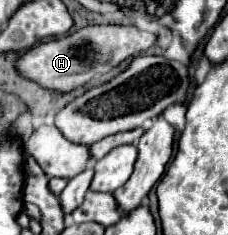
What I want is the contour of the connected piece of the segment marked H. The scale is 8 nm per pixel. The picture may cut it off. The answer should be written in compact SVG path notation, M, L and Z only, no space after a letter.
M89 25L73 35L51 39L47 43L41 43L27 53L17 63L17 69L23 77L39 83L41 87L55 89L55 91L71 91L75 87L85 85L95 75L107 73L127 57L147 51L157 41L155 33L141 31L135 25Z

